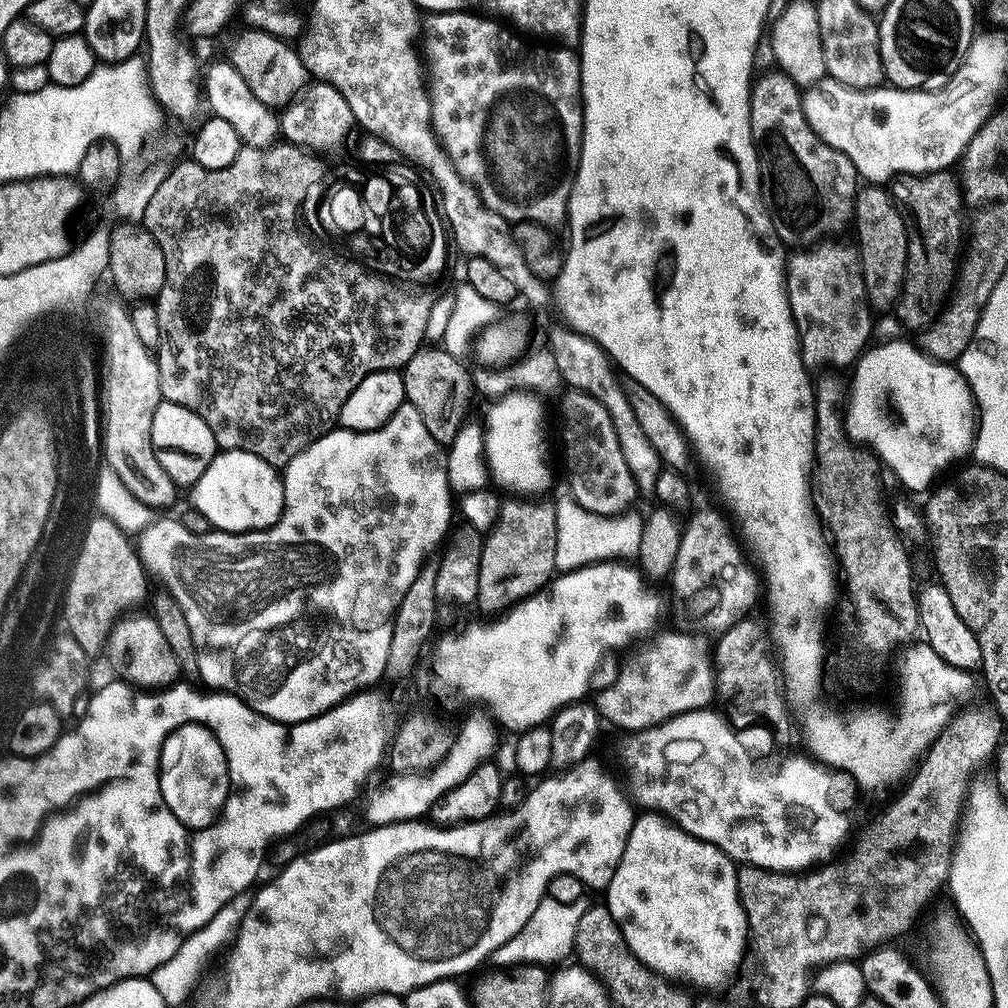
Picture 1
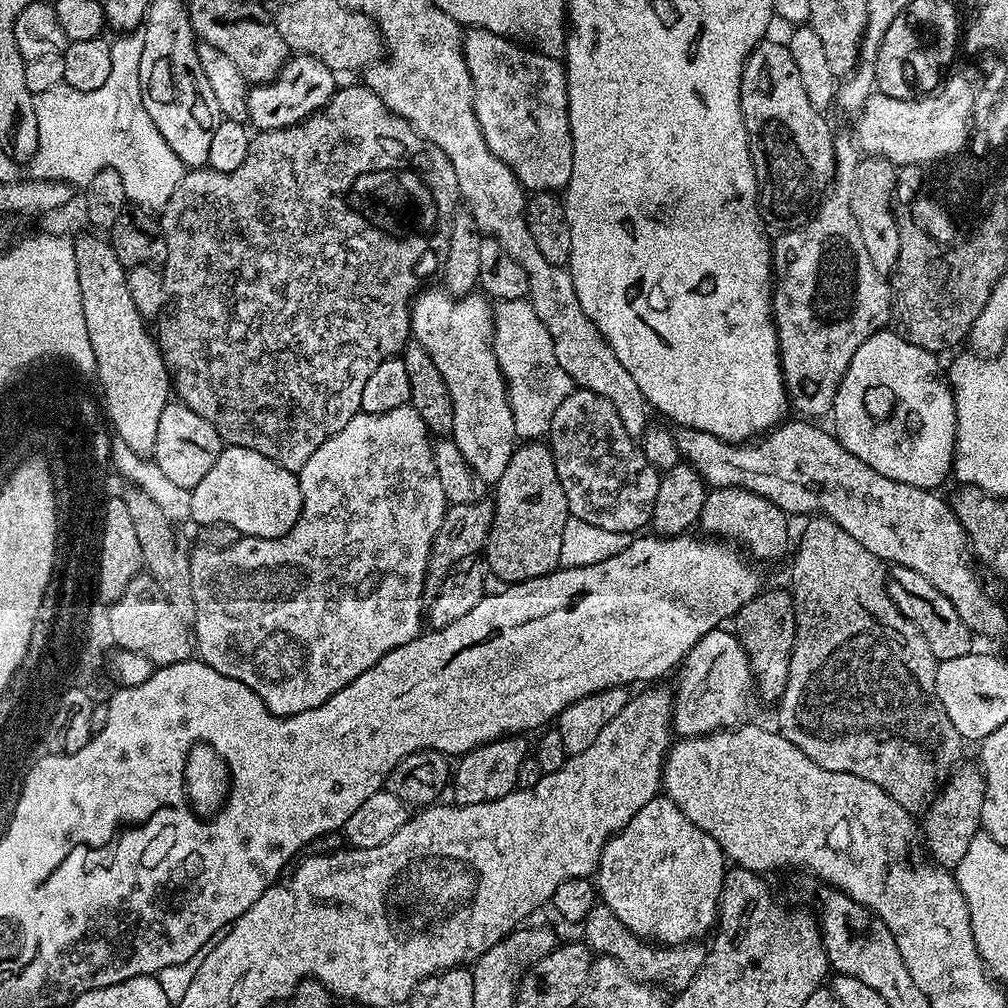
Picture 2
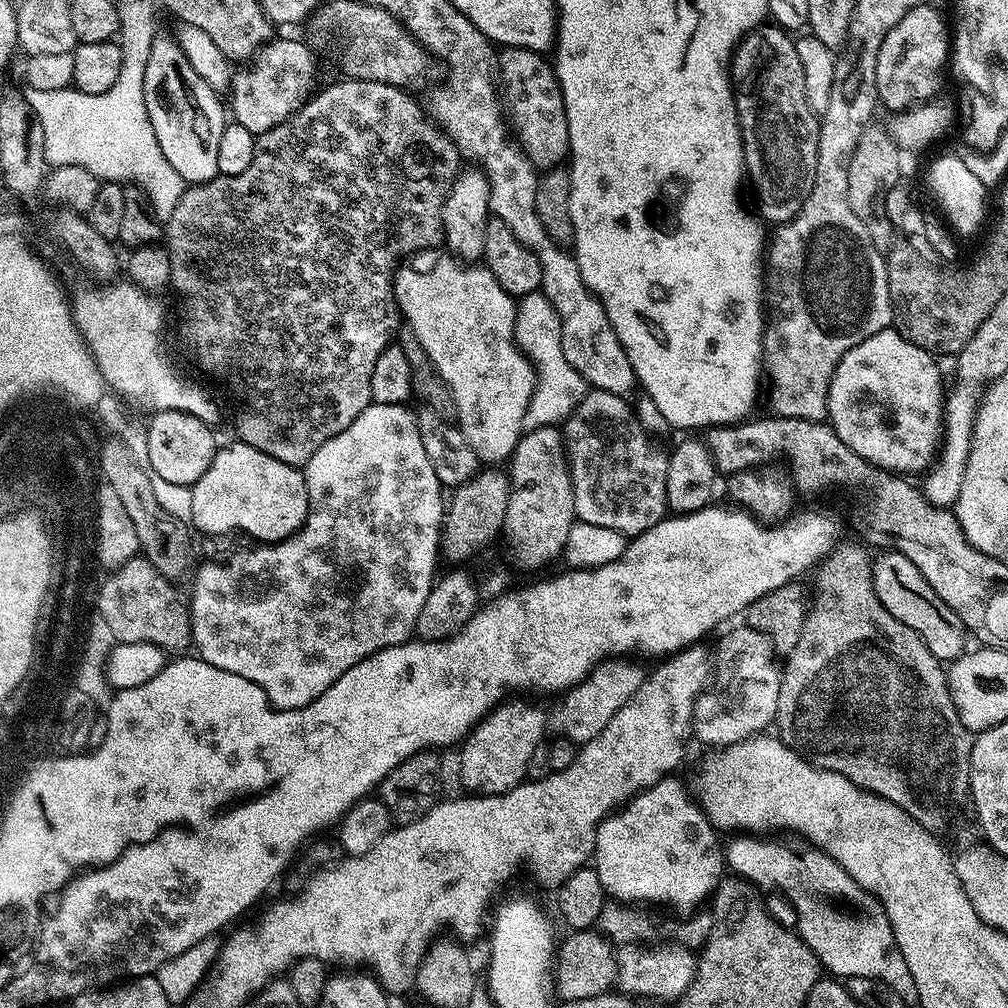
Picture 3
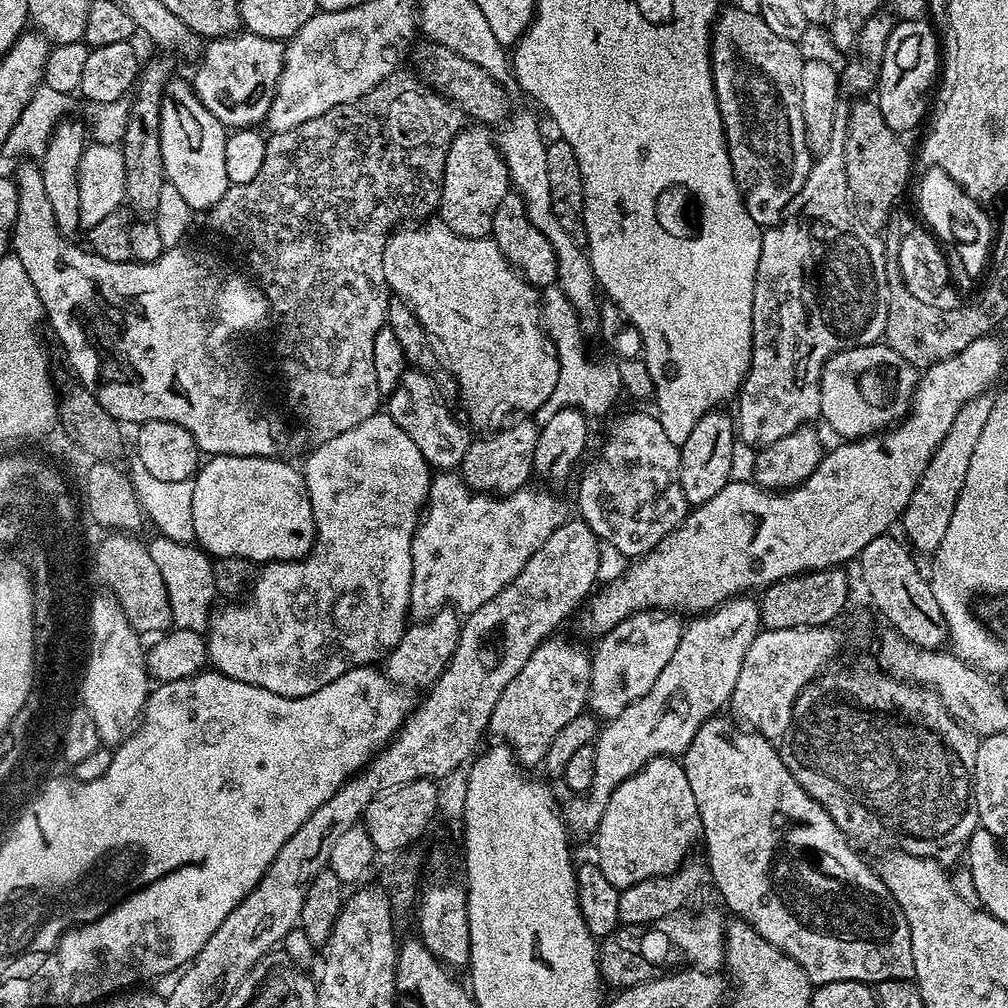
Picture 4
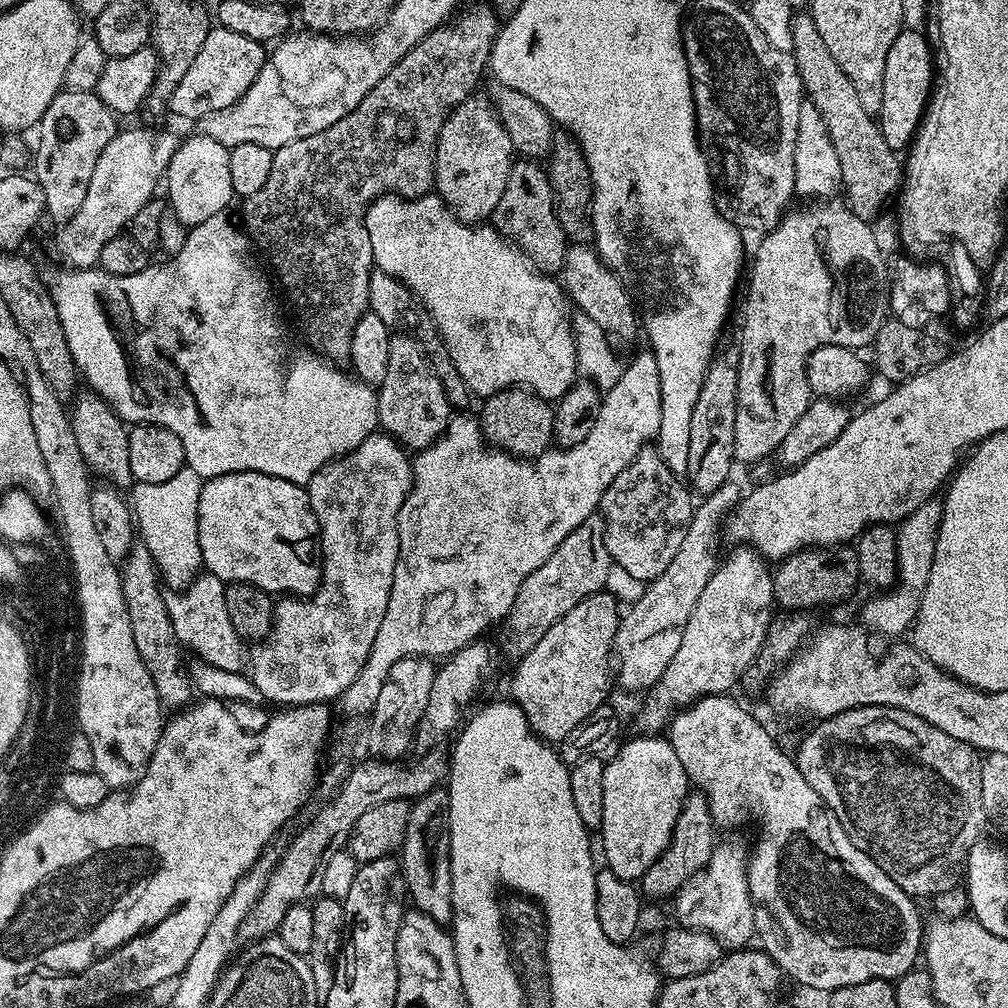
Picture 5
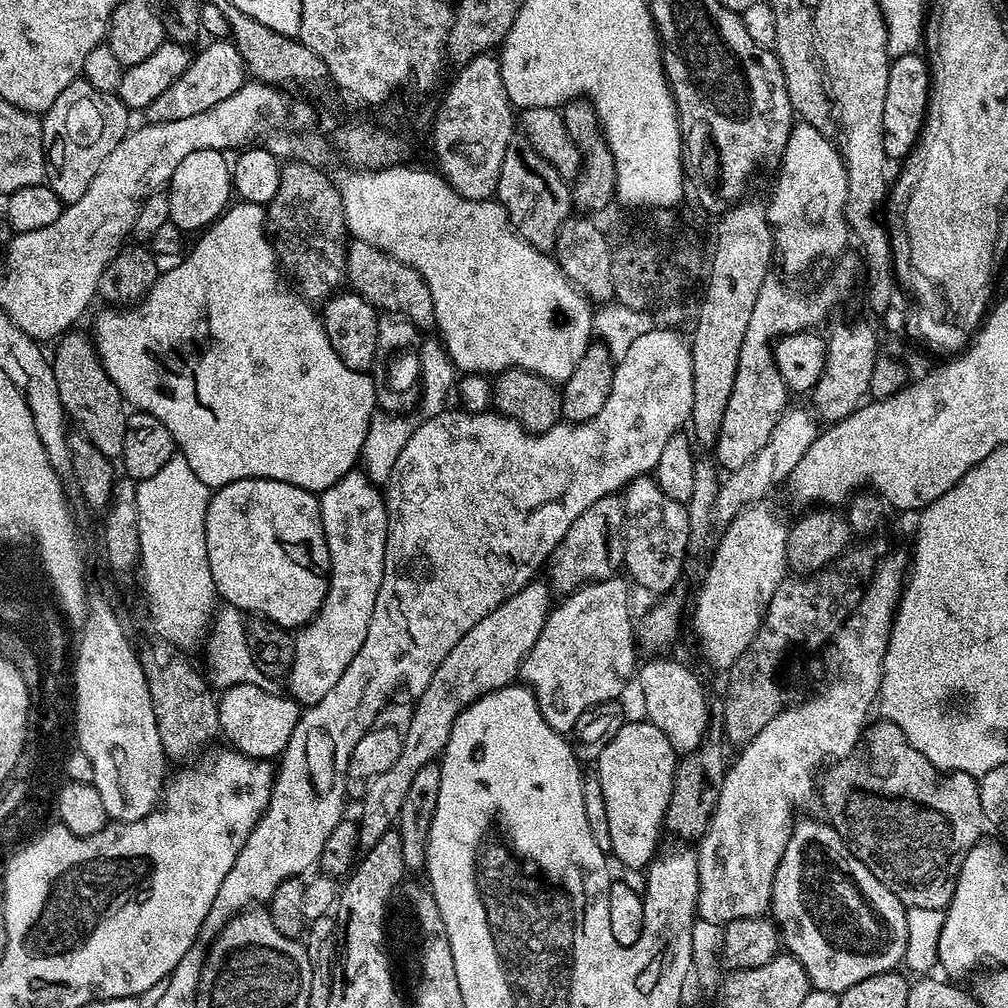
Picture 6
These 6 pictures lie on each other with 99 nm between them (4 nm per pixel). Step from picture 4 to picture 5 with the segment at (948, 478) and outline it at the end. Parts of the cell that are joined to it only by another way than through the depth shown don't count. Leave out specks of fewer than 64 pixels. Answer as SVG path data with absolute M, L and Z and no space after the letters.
M933 498L922 502L922 506L918 506L918 510L914 510L914 514L910 514L904 520L901 520L896 528L896 582L887 590L881 591L880 596L876 596L873 600L868 600L864 604L864 609L860 612L859 623L865 629L873 630L877 628L884 636L892 636L888 638L900 638L900 636L911 629L916 612L920 609L920 599L926 590L926 582L930 578L930 566L934 566L934 550L938 542L938 530L942 526L942 514L944 513L944 505L939 499Z

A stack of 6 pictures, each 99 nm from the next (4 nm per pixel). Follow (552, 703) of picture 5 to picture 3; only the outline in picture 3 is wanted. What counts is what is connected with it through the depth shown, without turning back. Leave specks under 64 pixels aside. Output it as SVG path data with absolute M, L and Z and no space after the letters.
M505 699L496 705L471 732L462 740L460 745L460 784L463 791L477 796L503 796L511 788L525 783L530 766L530 758L538 746L545 743L544 731L548 728L548 716L536 704L527 704L524 700Z

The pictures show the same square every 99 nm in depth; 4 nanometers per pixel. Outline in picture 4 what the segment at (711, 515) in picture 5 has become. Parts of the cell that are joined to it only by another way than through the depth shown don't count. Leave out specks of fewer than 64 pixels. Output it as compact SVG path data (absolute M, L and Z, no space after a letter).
M645 610L627 616L618 626L604 633L595 641L596 649L591 649L592 669L590 670L590 690L588 691L587 711L607 722L618 718L630 702L638 702L650 686L662 674L666 662L678 650L682 631L681 617L663 610Z

